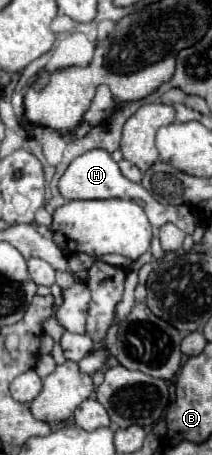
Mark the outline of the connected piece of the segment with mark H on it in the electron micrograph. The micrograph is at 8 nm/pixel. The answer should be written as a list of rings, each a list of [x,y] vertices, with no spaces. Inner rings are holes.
[[[89,150],[85,154],[81,154],[79,158],[75,158],[69,164],[69,168],[65,170],[63,178],[59,180],[59,186],[61,186],[59,192],[65,200],[109,200],[109,198],[133,200],[139,206],[143,206],[153,228],[159,228],[167,222],[177,222],[177,224],[181,224],[181,230],[187,234],[191,234],[195,230],[195,208],[191,208],[191,206],[175,208],[175,206],[159,204],[141,184],[135,184],[121,174],[117,162],[111,158],[111,154],[107,150]]]

